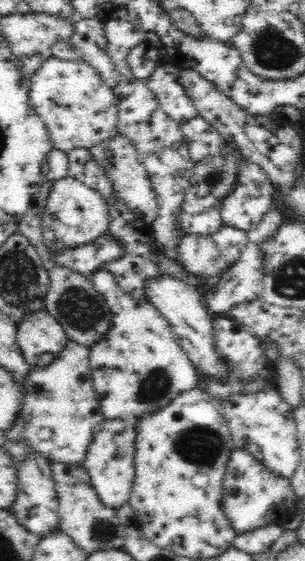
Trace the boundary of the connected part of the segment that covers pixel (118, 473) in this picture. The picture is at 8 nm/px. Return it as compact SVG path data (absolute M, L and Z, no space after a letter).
M106 420L106 424L102 424L95 434L86 458L81 463L88 470L94 490L107 507L117 509L129 502L135 476L135 441L135 426L126 426L124 420Z

